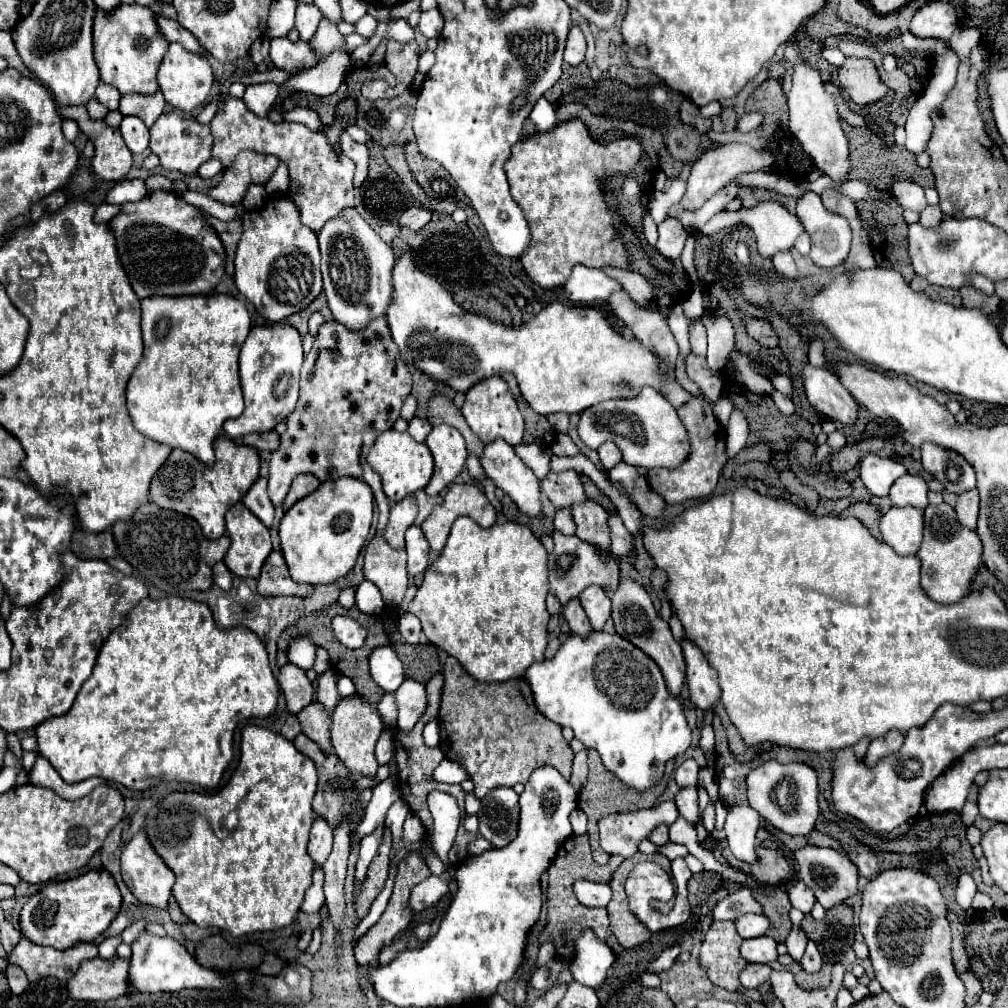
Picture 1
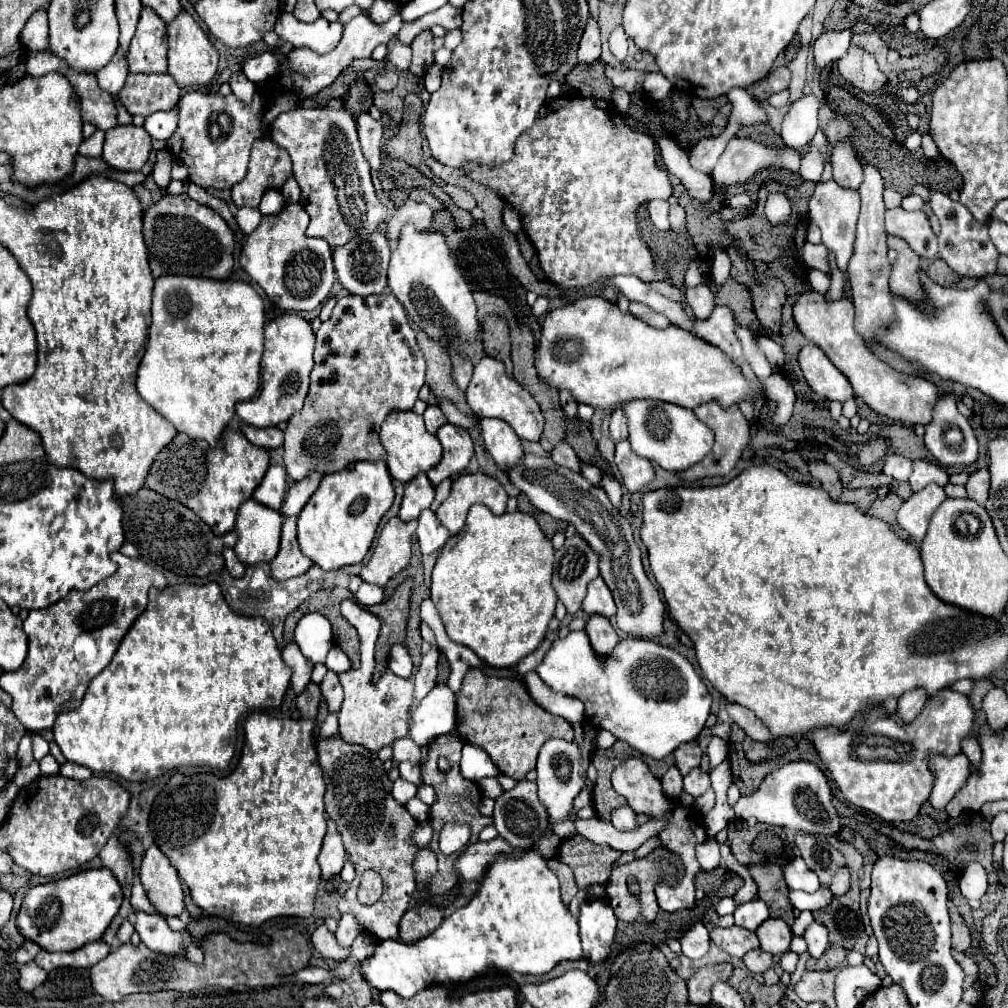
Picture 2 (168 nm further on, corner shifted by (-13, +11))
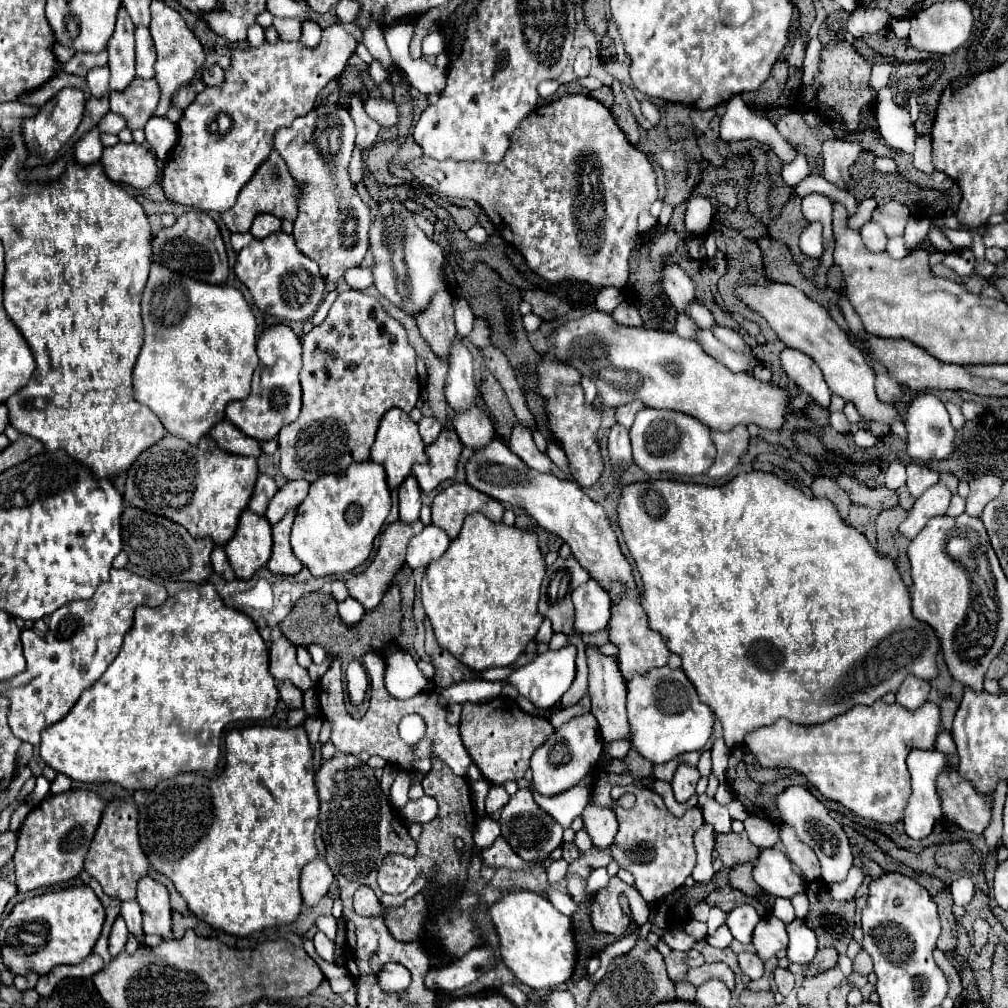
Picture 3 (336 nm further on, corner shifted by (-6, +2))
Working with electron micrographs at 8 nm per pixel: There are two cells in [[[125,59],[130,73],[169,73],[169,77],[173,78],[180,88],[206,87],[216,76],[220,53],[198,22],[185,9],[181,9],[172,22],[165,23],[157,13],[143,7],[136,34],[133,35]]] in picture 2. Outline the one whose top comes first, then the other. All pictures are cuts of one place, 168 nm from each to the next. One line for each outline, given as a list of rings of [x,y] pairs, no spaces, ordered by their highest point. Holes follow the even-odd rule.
[[[143,7],[136,34],[125,55],[130,73],[167,73],[168,49],[166,23],[157,13]]]
[[[181,9],[172,22],[166,23],[166,37],[169,41],[167,52],[169,77],[173,78],[175,84],[180,88],[208,86],[216,76],[220,53],[193,16],[188,14],[185,9]]]

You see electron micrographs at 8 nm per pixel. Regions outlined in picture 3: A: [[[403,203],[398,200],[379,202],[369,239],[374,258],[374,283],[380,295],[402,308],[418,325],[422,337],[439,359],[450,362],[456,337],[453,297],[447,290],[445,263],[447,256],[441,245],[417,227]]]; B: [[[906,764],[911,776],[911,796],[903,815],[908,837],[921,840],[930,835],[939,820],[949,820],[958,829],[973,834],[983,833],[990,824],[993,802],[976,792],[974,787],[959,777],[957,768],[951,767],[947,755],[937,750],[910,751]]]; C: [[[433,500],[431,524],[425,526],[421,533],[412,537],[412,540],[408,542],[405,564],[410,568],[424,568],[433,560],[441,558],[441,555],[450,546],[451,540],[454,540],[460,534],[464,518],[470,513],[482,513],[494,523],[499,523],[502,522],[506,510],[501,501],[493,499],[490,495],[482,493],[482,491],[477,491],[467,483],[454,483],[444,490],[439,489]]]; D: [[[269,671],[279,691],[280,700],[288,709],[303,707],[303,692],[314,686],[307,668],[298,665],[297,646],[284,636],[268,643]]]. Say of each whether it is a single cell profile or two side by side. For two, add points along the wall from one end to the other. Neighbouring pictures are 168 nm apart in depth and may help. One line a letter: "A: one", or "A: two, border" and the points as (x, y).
A: two, border (446, 290), (440, 290), (425, 308), (414, 317)
B: two, border (951, 767), (950, 771), (936, 782), (944, 818)
C: two, border (431, 524), (439, 526), (451, 539)
D: two, border (277, 682), (289, 681), (302, 692)

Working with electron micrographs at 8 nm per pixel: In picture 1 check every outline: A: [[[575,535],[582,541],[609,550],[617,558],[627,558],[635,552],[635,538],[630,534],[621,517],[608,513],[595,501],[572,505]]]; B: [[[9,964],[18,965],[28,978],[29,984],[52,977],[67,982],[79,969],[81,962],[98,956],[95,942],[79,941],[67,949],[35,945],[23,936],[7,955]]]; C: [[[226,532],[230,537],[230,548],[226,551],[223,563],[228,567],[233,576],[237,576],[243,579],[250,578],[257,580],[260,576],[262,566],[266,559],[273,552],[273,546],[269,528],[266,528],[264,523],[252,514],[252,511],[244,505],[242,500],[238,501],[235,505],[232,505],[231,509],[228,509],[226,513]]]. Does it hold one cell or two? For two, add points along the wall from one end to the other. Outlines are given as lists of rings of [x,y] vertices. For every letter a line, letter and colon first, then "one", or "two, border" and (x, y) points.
A: two, border (609, 513), (610, 532), (609, 550)
B: one
C: one

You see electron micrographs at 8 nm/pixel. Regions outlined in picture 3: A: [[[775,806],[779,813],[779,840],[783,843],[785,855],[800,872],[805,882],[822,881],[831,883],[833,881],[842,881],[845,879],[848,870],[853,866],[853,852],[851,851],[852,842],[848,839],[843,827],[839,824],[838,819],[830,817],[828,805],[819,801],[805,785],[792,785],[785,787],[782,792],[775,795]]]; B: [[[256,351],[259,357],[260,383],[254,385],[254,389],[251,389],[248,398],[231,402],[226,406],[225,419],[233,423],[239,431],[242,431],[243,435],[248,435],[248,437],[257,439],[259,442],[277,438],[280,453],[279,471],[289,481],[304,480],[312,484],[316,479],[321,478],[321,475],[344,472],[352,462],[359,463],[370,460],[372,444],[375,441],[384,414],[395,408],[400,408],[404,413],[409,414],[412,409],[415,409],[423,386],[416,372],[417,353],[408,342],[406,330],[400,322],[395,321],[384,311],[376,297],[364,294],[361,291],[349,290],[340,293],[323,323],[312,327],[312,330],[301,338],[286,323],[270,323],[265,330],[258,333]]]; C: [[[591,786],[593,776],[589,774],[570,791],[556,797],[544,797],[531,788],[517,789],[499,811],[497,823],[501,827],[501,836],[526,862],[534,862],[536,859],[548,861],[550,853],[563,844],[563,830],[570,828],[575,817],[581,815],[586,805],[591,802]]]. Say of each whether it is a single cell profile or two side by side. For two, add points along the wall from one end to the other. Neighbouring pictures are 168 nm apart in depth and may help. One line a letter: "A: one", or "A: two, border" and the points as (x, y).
A: two, border (780, 825), (787, 824), (795, 835), (813, 851), (820, 865), (822, 880)
B: two, border (301, 338), (301, 365), (298, 375), (301, 387), (300, 412), (279, 431), (277, 437)
C: two, border (533, 791), (534, 801), (557, 822), (562, 830)

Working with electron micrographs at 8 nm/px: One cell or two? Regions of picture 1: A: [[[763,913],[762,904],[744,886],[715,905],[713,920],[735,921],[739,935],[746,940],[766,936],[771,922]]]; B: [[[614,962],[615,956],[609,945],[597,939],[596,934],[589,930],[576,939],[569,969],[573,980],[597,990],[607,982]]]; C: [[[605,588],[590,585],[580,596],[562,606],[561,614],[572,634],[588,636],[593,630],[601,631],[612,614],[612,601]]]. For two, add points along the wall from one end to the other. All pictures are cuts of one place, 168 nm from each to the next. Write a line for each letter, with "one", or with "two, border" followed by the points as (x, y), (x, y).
A: two, border (762, 914), (747, 913), (734, 920)
B: one
C: two, border (577, 598), (585, 614), (593, 629)

